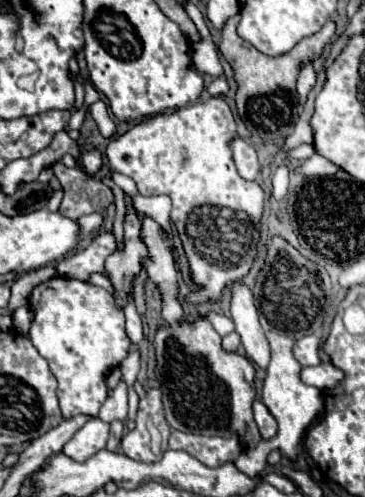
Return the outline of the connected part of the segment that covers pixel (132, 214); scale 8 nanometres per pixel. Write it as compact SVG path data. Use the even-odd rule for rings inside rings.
M125 195L125 239L123 239L123 251L115 249L107 261L105 261L105 275L115 287L115 303L119 309L127 305L127 297L133 293L133 281L141 273L141 267L147 259L147 245L141 237L141 217L137 215L133 201L129 195Z

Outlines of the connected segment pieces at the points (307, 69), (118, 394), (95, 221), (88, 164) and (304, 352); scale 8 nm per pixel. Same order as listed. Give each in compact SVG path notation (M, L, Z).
M305 63L303 69L301 69L301 75L299 75L299 81L297 81L297 93L299 93L299 103L305 103L307 99L307 93L313 89L315 85L315 69L313 69L313 63Z
M119 383L119 387L111 391L107 401L101 405L99 417L103 421L111 421L111 419L125 421L127 417L127 385L125 383Z
M91 213L91 215L81 217L81 219L79 219L79 241L87 239L101 223L103 223L101 213Z
M89 151L89 153L83 153L83 165L89 173L97 173L99 167L101 167L103 159L101 159L101 153L99 151Z
M307 335L293 345L293 355L295 359L305 367L305 365L319 365L319 337Z

